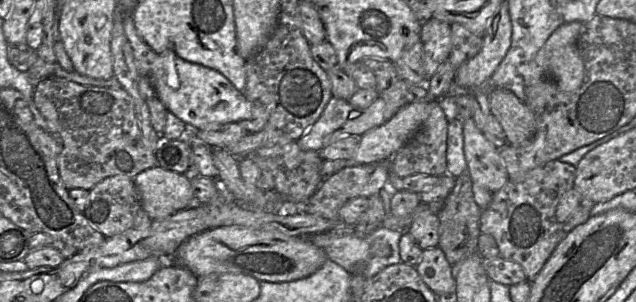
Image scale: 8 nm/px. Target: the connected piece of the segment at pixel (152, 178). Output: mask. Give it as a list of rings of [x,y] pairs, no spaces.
[[[152,167],[133,178],[141,208],[152,221],[162,220],[190,207],[197,207],[190,180],[183,174]]]

